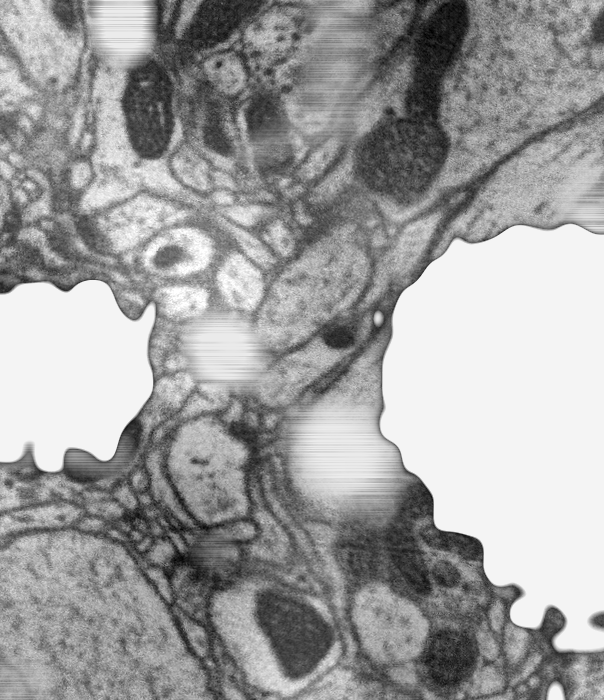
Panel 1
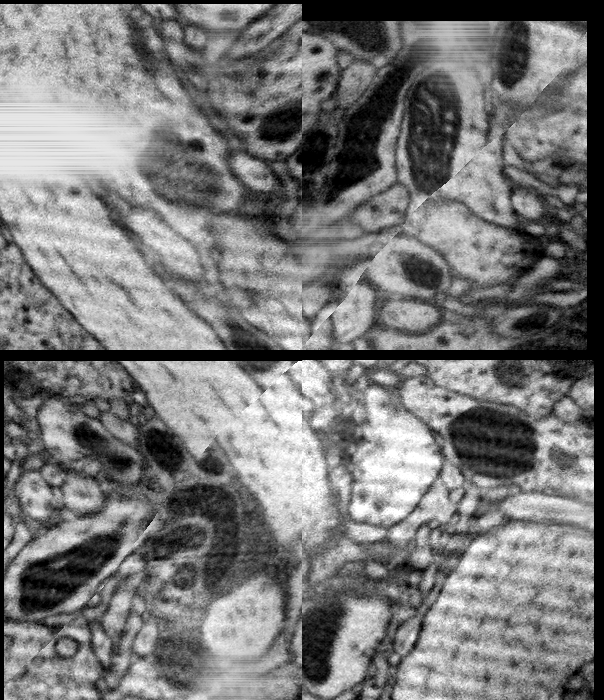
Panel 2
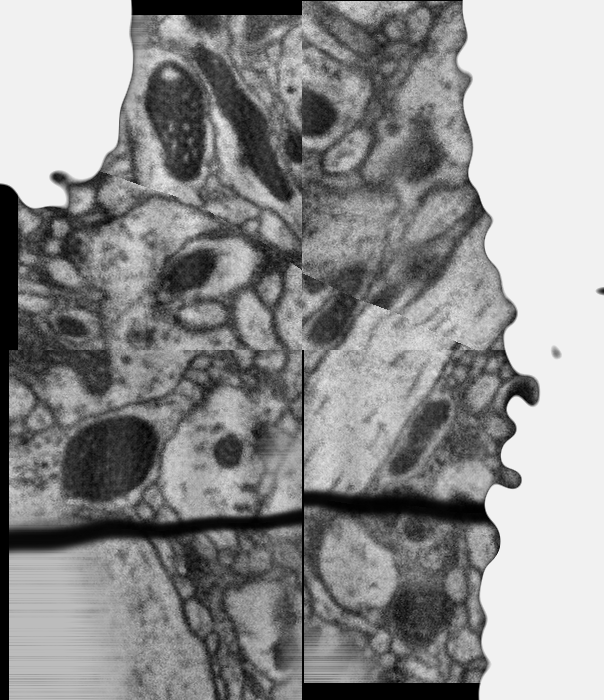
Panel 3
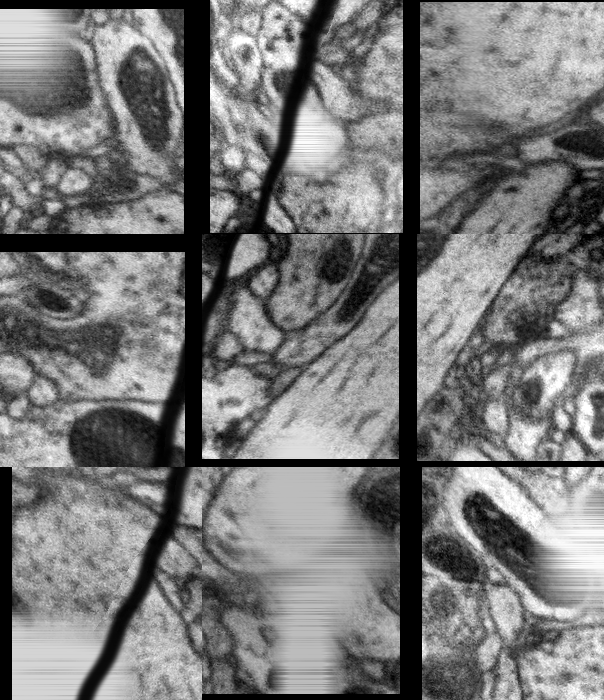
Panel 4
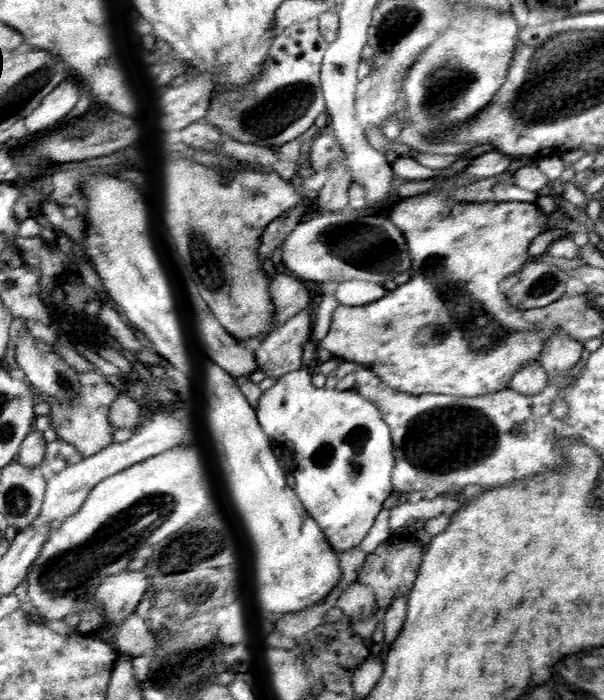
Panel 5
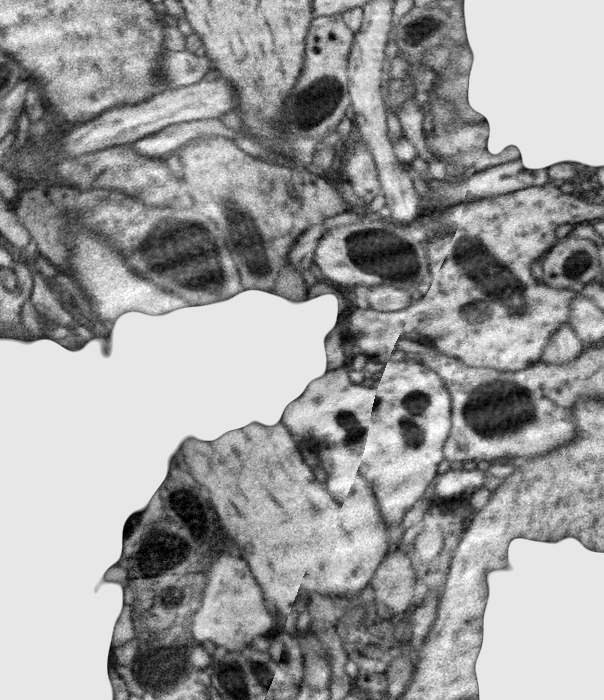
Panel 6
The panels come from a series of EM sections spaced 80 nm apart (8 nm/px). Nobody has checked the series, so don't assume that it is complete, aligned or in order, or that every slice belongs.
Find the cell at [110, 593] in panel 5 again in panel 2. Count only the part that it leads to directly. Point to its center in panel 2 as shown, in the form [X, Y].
[120, 606]

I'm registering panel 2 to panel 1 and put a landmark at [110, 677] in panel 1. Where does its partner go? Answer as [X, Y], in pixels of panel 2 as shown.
[491, 676]

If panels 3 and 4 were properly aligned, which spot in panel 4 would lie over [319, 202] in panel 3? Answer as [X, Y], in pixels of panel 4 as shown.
[308, 199]

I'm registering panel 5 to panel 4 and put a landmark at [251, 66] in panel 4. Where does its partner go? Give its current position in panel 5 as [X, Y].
[333, 79]

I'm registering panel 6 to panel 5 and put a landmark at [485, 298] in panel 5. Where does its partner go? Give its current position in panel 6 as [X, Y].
[517, 278]

